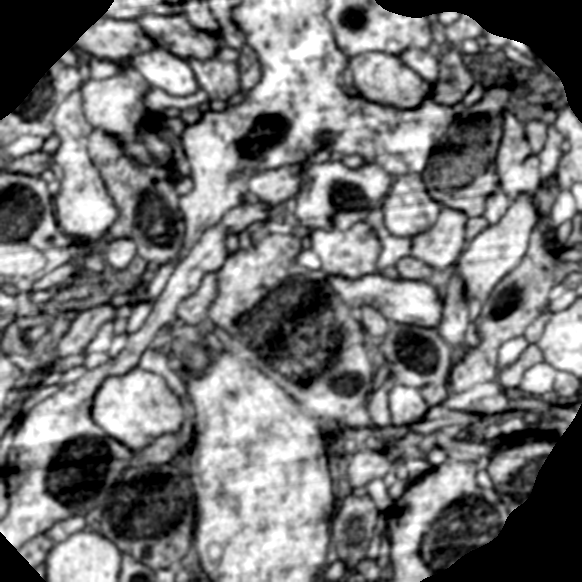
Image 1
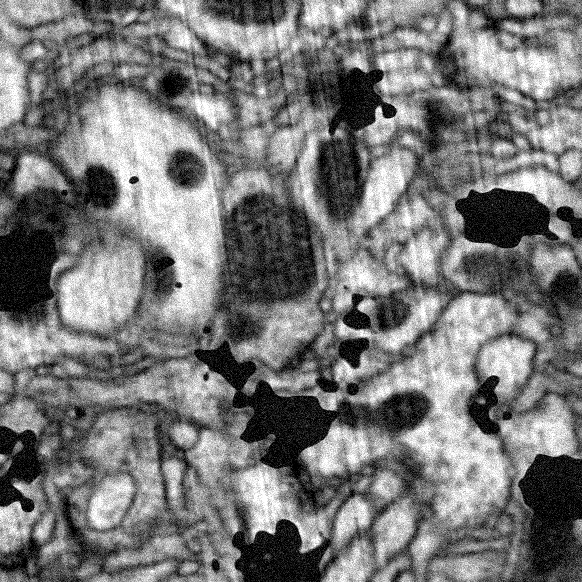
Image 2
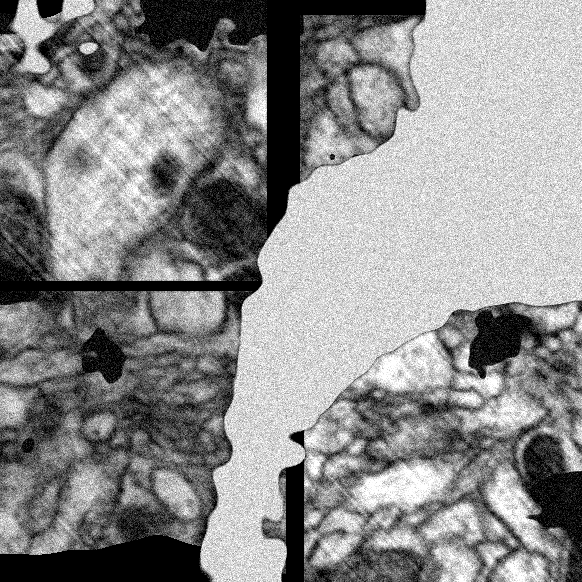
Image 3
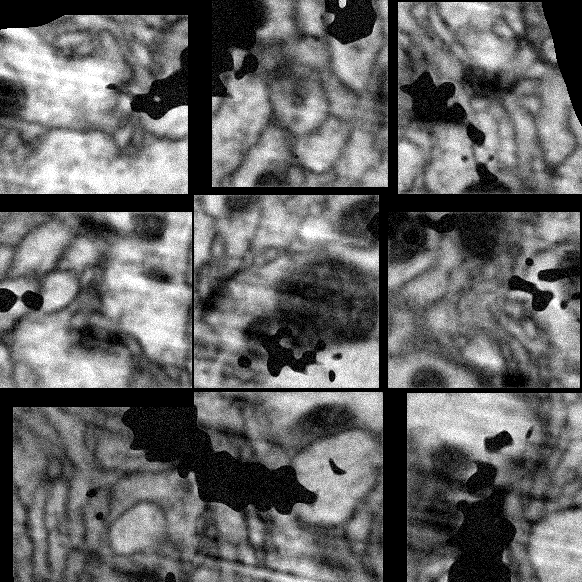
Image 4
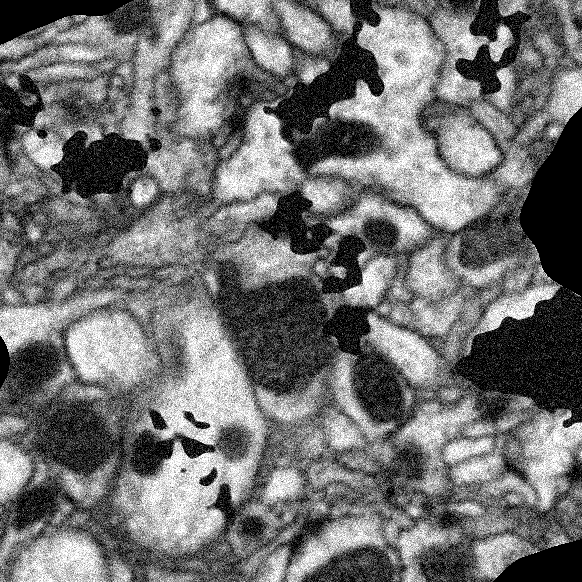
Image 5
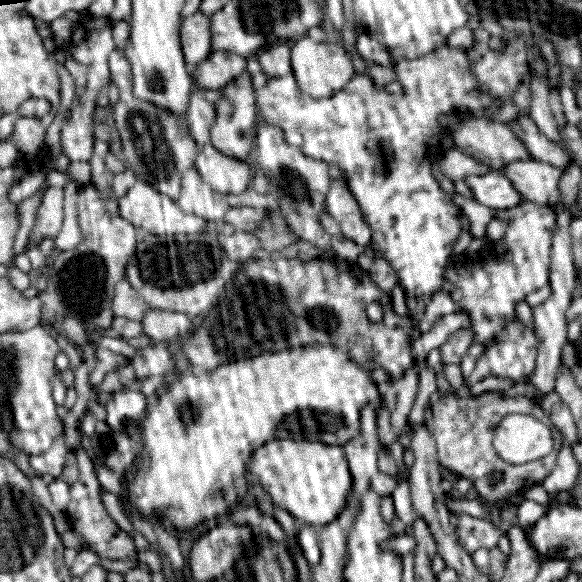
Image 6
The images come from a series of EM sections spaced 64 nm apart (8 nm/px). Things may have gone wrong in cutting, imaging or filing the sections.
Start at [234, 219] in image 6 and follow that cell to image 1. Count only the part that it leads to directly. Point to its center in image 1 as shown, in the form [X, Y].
[409, 268]

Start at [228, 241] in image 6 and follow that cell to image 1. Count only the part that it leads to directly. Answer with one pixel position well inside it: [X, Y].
[375, 325]

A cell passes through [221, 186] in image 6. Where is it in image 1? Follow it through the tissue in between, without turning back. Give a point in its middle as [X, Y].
[409, 210]

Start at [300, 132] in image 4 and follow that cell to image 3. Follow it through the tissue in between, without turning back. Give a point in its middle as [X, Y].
[392, 564]

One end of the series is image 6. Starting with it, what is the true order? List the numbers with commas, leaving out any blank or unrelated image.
6, 4, 2, 5, 3, 1

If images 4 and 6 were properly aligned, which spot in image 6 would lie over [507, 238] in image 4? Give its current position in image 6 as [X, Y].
[60, 304]

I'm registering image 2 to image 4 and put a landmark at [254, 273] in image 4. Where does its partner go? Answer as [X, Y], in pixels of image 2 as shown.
[314, 314]

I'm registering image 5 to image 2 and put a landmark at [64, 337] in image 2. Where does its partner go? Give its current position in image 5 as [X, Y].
[63, 323]

